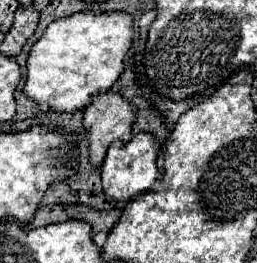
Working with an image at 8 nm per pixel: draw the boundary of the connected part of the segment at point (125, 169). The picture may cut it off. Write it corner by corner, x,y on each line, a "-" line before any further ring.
139,132
135,134
129,142
113,142
107,150
105,162
101,166
101,180
103,180
103,192
119,202
119,200
131,200
139,192
151,190
155,182
159,182
159,172
157,172
157,152
159,146
155,144
151,134

